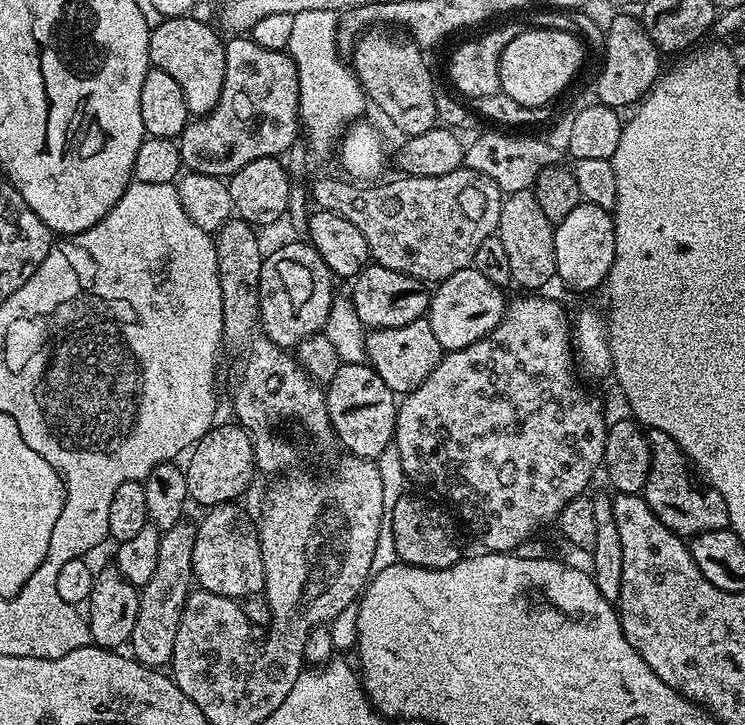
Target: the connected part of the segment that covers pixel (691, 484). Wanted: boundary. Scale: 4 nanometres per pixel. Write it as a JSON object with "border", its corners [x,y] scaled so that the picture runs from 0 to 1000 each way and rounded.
{"border":[[[870,590],[867,600],[874,640],[862,683],[877,709],[914,742],[928,742],[940,739],[944,734],[977,728],[977,705],[974,692],[969,692],[969,681],[964,681],[964,676],[958,676],[954,668],[936,655],[929,636],[910,615],[910,610],[905,610],[899,599],[882,590]]]}

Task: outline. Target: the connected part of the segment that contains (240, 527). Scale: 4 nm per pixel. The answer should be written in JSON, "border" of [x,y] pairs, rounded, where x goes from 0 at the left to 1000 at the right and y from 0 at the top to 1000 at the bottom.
{"border":[[[315,694],[281,699],[274,719],[263,728],[258,792],[270,812],[306,823],[317,830],[323,825],[344,825],[354,815],[354,777],[349,768],[349,746],[322,719]]]}

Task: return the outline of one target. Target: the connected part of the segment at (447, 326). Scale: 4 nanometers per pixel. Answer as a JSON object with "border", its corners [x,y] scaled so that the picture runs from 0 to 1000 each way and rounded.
{"border":[[[615,372],[615,378],[589,388],[587,397],[591,399],[579,404],[572,440],[583,455],[583,466],[588,466],[592,481],[624,480],[664,459],[679,429],[678,404],[652,389],[642,372]]]}

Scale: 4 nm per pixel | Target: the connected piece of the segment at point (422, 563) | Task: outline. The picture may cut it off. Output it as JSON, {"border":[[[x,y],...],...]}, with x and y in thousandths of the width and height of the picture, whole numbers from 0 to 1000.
{"border":[[[542,681],[523,702],[523,724],[533,770],[536,777],[546,778],[550,783],[603,783],[620,771],[617,750],[612,746],[613,724],[589,694],[574,690]]]}

